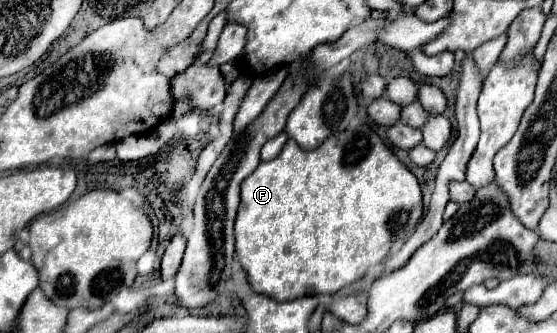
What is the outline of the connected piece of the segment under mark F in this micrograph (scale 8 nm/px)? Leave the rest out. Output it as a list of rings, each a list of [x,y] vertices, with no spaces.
[[[358,124],[356,128],[348,128],[340,134],[332,134],[326,138],[316,150],[298,150],[298,144],[294,140],[288,140],[280,152],[278,158],[270,162],[260,162],[260,166],[242,182],[242,200],[240,208],[236,214],[236,224],[234,224],[234,234],[236,234],[236,258],[242,270],[248,274],[248,282],[254,292],[264,294],[274,300],[296,300],[306,294],[334,294],[340,288],[360,280],[368,268],[378,266],[390,252],[394,238],[402,234],[402,230],[408,224],[408,218],[412,216],[412,222],[416,222],[422,216],[422,192],[418,186],[416,176],[390,152],[390,148],[382,142],[382,138],[368,126],[368,124]]]

